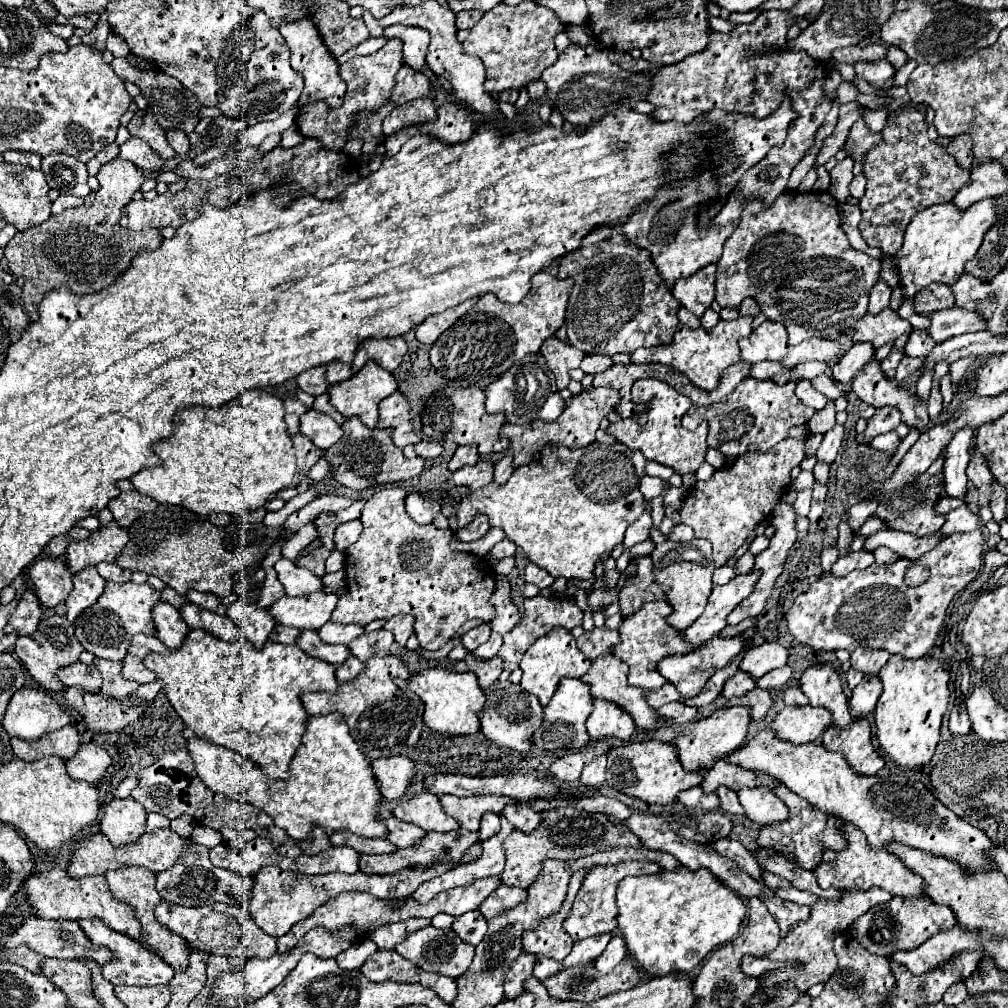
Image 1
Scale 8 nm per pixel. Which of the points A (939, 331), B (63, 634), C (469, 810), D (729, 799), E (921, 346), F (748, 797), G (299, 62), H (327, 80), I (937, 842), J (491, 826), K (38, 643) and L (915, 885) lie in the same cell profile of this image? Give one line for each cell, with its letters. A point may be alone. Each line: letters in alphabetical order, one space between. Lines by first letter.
A
B K
C
D
E
F
G H
I
J
L

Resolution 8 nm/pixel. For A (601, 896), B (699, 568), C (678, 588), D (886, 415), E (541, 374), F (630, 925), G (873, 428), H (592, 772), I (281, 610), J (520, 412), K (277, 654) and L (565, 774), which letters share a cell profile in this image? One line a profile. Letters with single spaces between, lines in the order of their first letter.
A
B C
D G
E J
F
H
I
K
L

